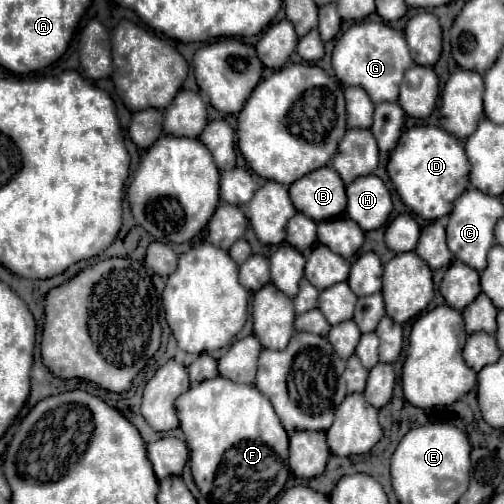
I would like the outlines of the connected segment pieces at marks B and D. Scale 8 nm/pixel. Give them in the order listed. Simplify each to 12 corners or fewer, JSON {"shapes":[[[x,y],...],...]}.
{"shapes":[[[331,166],[289,188],[315,222],[345,212],[345,186]],[[413,126],[387,174],[423,220],[447,216],[469,186],[463,142]]]}

